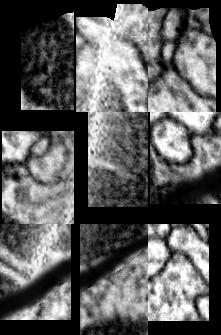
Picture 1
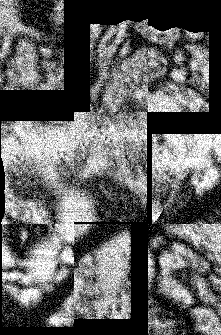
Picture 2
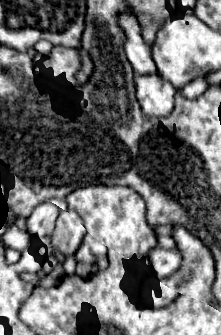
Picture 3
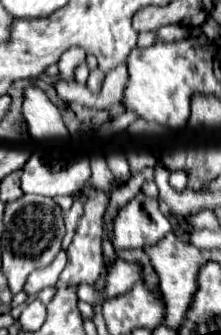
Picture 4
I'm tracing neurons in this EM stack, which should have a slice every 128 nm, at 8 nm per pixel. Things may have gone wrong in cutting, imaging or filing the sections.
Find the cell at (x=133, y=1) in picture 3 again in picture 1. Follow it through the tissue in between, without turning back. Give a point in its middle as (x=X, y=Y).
(x=147, y=25)

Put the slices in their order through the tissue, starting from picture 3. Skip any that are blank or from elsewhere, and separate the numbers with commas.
3, 1, 2, 4

